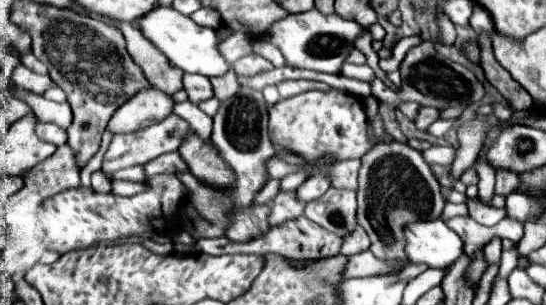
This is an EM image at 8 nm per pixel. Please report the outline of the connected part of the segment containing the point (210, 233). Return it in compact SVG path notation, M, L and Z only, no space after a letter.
M242 86L232 98L220 102L220 108L212 120L214 120L214 124L212 124L210 140L220 150L222 158L236 172L236 186L232 190L206 189L204 184L200 184L194 178L194 174L190 174L190 172L178 174L178 180L190 192L189 202L195 206L201 216L201 219L193 221L196 228L193 235L195 239L225 236L228 214L233 209L240 209L254 202L254 196L260 192L260 188L268 180L266 162L276 154L276 150L270 142L268 110L266 110L266 102L264 102L264 96L260 90Z

